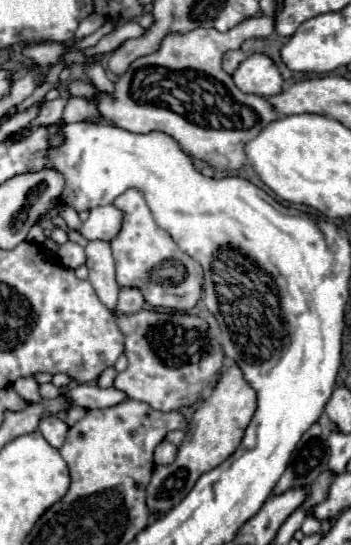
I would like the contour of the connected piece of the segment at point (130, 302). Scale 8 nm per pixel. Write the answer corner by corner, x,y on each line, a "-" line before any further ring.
132,286
120,288
120,298
118,298
116,312
118,314
134,314
140,308
144,308
144,298
142,298
140,290
134,290

